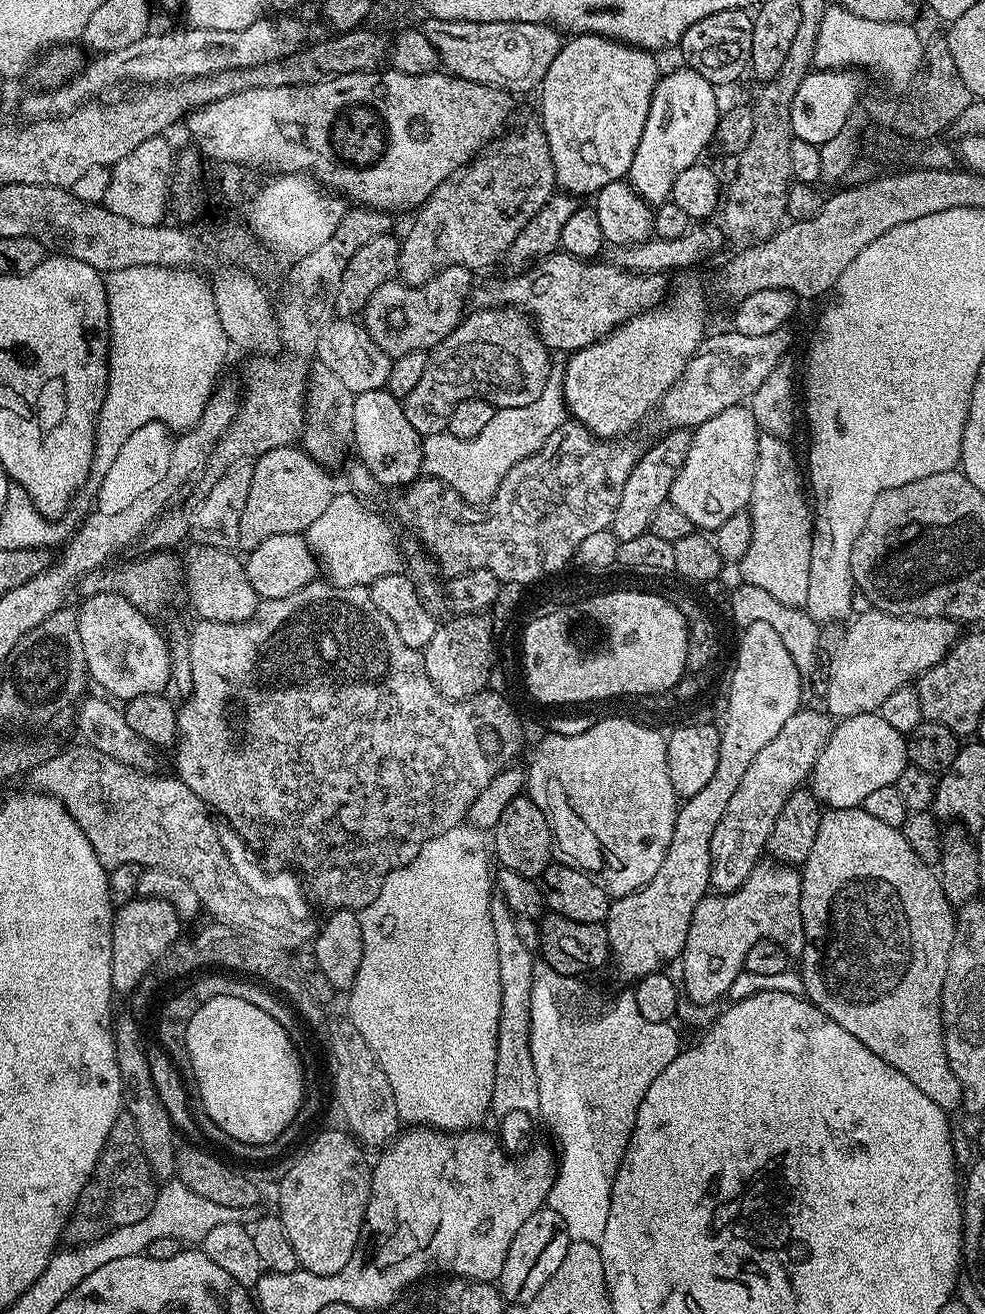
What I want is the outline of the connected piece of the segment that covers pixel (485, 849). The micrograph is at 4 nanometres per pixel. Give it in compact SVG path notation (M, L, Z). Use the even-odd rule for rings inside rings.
M461 822L454 825L450 830L446 830L441 836L430 838L430 842L426 842L426 846L422 846L422 850L418 850L418 854L410 862L406 862L406 866L402 866L398 870L394 870L382 882L382 890L378 890L378 898L374 898L374 902L370 902L370 906L366 906L359 913L360 925L362 926L362 966L358 966L358 978L354 978L354 986L347 993L348 1008L347 1015L352 1016L356 1022L355 1025L364 1031L364 1036L370 1037L372 1049L379 1053L379 1061L382 1070L386 1074L386 1082L390 1082L390 1090L394 1094L394 1102L398 1106L398 1114L401 1121L408 1126L427 1126L429 1128L437 1128L440 1132L462 1132L465 1130L475 1129L489 1115L492 1107L492 1087L494 1086L494 1066L496 1065L496 1047L498 1046L498 1022L500 1021L500 1007L502 1006L502 982L498 978L498 946L494 946L494 926L490 922L490 905L494 895L494 876L490 871L488 873L488 856L490 860L490 848L486 843L485 833L472 827L467 822Z

